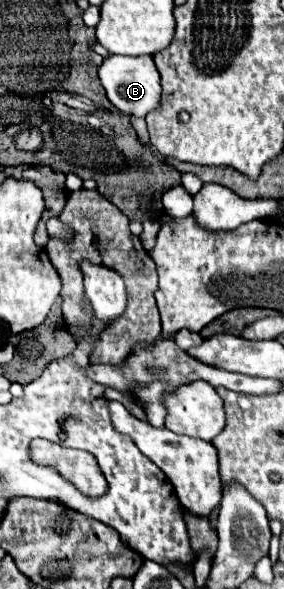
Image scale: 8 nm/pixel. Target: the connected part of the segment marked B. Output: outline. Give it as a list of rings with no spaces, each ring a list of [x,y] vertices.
[[[109,56],[99,66],[99,80],[107,90],[107,98],[127,116],[145,118],[145,112],[159,106],[161,78],[151,56]]]

